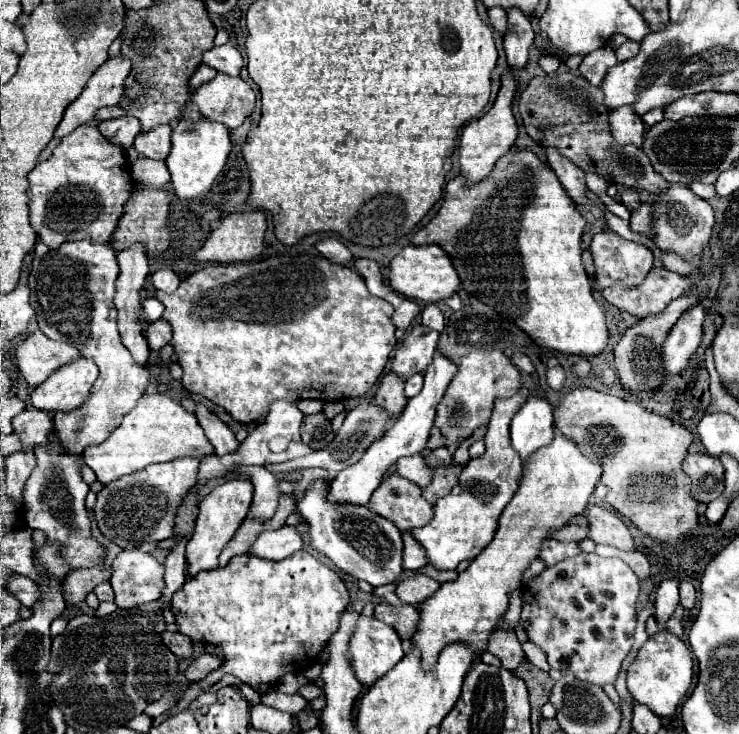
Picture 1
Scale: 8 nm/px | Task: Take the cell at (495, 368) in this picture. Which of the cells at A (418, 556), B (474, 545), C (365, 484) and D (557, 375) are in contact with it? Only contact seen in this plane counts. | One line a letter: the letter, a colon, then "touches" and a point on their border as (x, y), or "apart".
A: apart
B: touches (500, 397)
C: touches (438, 406)
D: apart

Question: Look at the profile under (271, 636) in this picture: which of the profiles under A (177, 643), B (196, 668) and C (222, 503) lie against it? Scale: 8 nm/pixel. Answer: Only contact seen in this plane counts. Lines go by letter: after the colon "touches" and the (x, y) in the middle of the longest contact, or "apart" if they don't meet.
A: touches (186, 634)
B: touches (208, 673)
C: touches (203, 570)

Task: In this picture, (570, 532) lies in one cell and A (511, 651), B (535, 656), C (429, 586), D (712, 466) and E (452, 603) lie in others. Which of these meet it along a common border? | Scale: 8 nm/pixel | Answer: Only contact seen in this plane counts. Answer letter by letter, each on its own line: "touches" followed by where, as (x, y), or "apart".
A: apart
B: apart
C: apart
D: apart
E: touches (565, 523)

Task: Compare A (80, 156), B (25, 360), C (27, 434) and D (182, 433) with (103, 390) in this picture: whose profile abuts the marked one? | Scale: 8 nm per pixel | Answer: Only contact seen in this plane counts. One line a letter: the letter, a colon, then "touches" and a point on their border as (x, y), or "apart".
A: touches (80, 240)
B: touches (61, 340)
C: touches (52, 422)
D: touches (114, 428)

